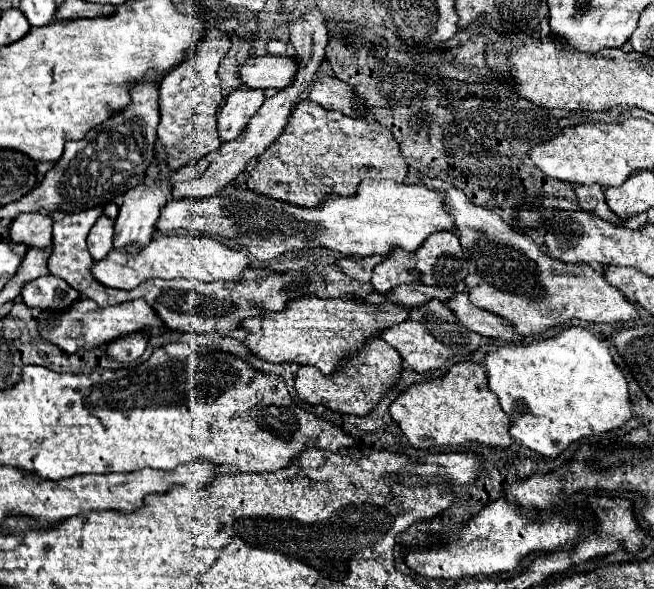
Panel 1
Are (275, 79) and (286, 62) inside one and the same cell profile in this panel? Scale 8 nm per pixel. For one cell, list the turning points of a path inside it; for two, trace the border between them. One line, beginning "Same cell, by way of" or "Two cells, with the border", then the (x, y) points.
Same cell, by way of (283, 71)

